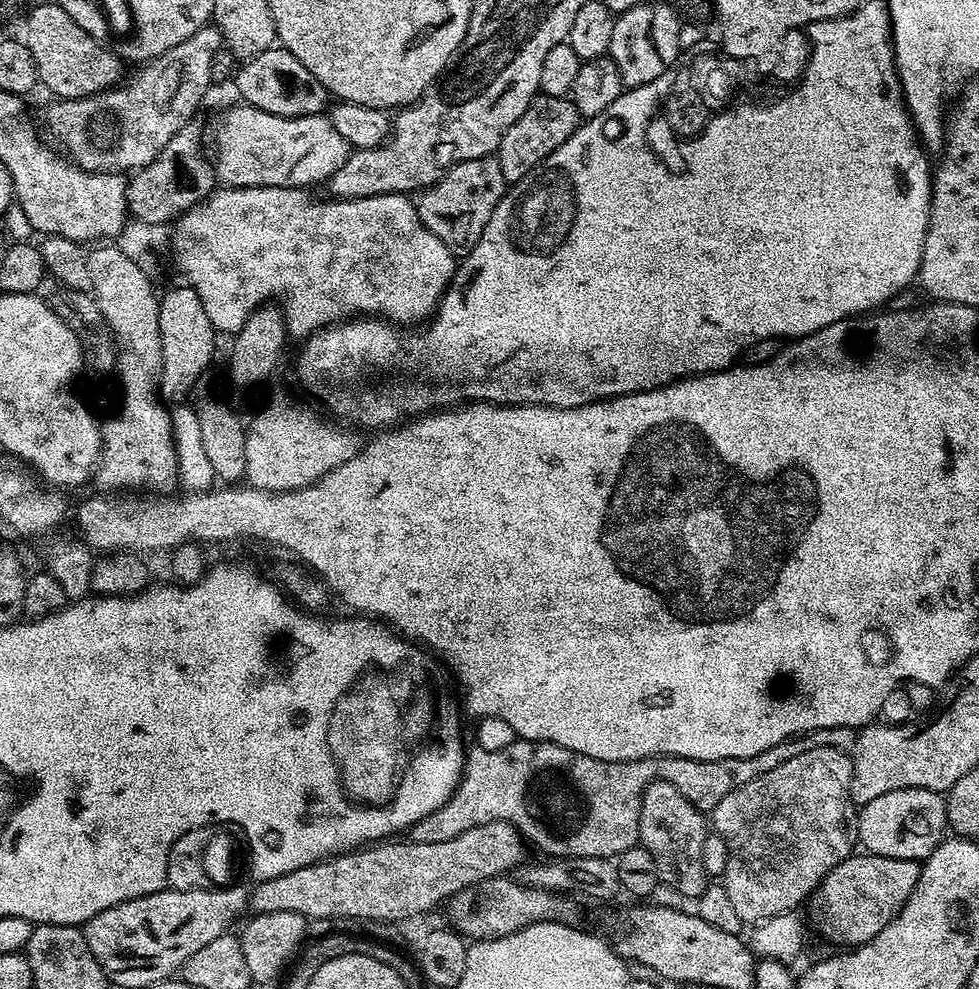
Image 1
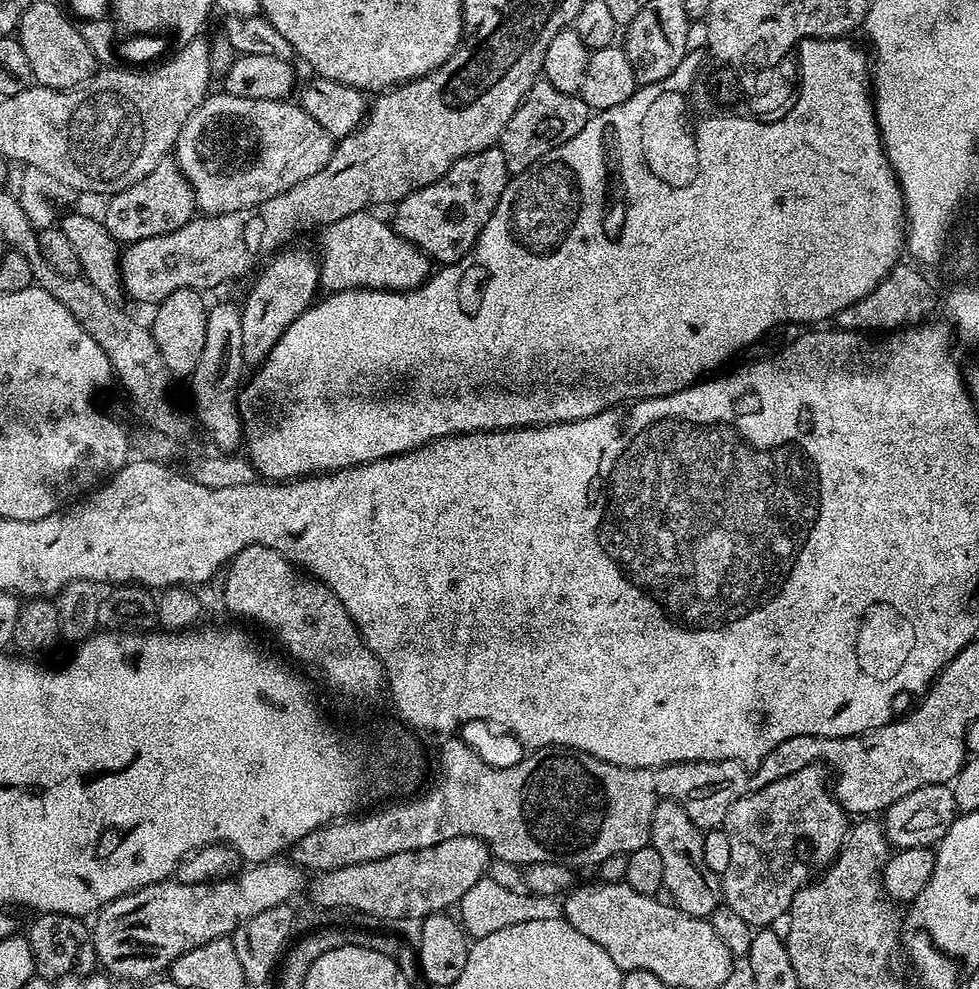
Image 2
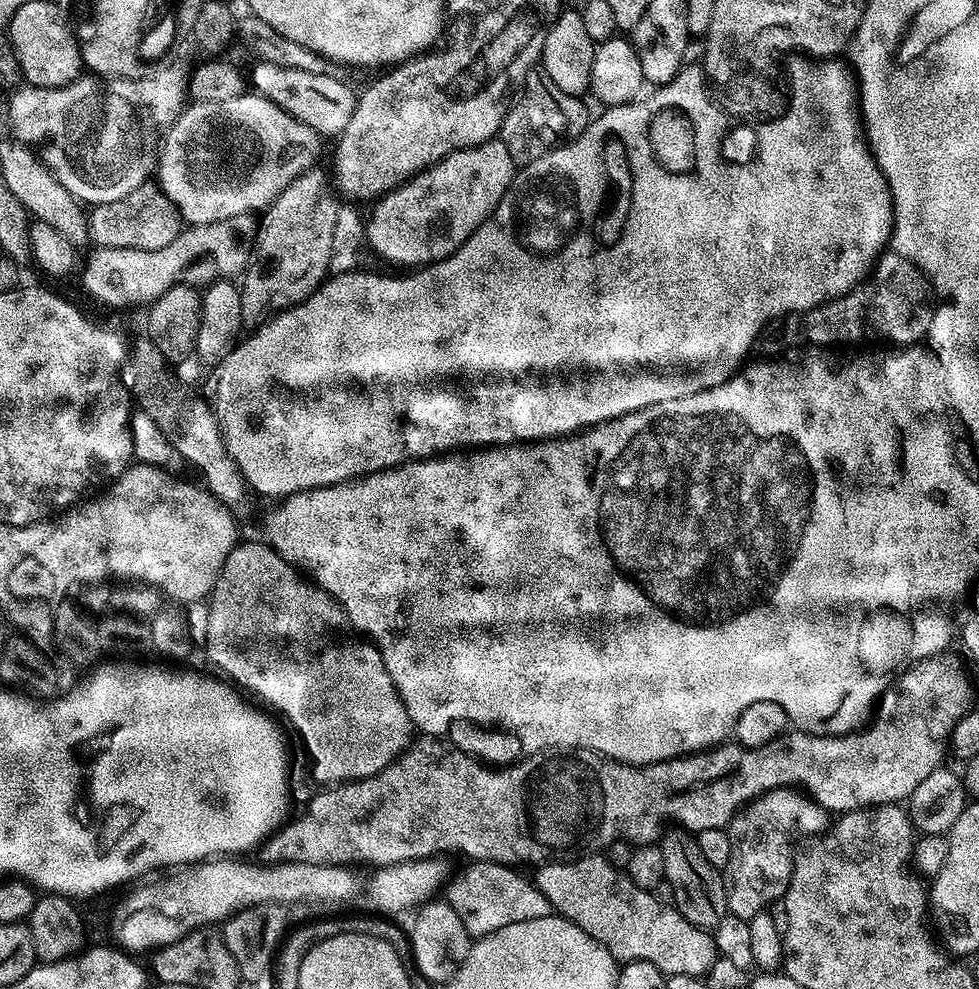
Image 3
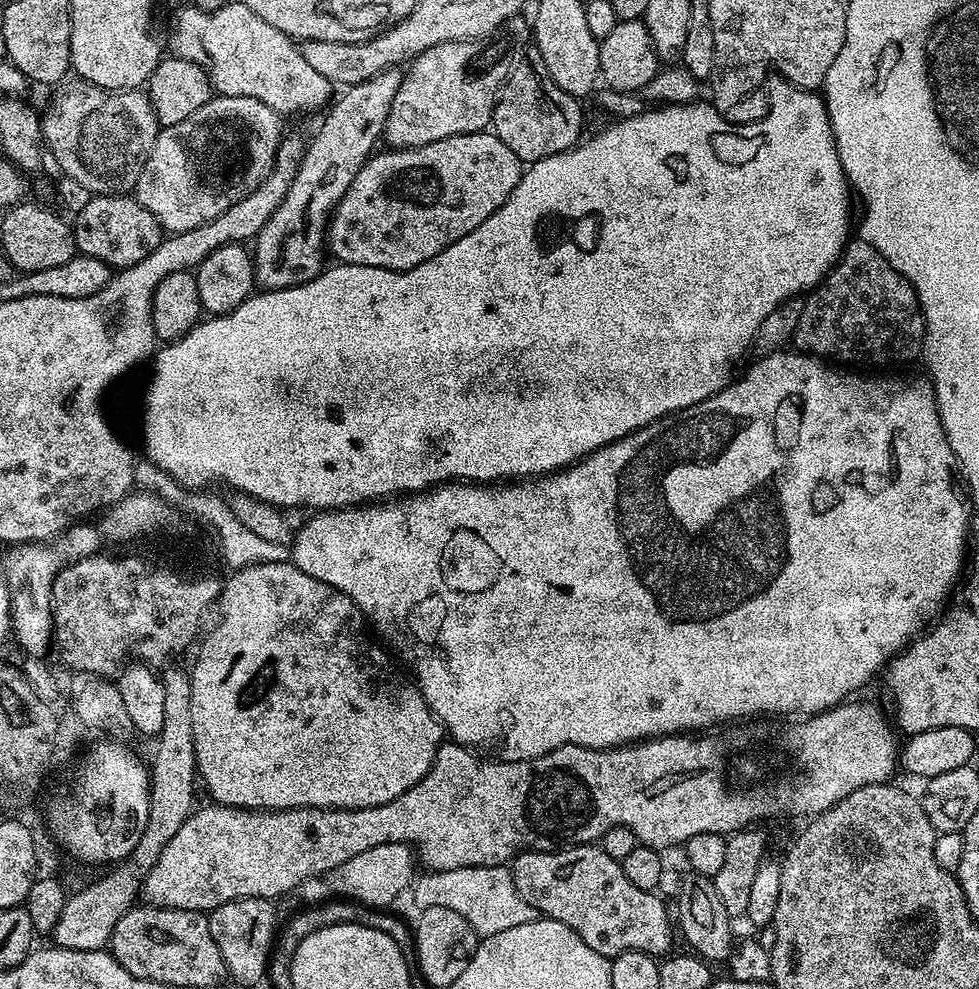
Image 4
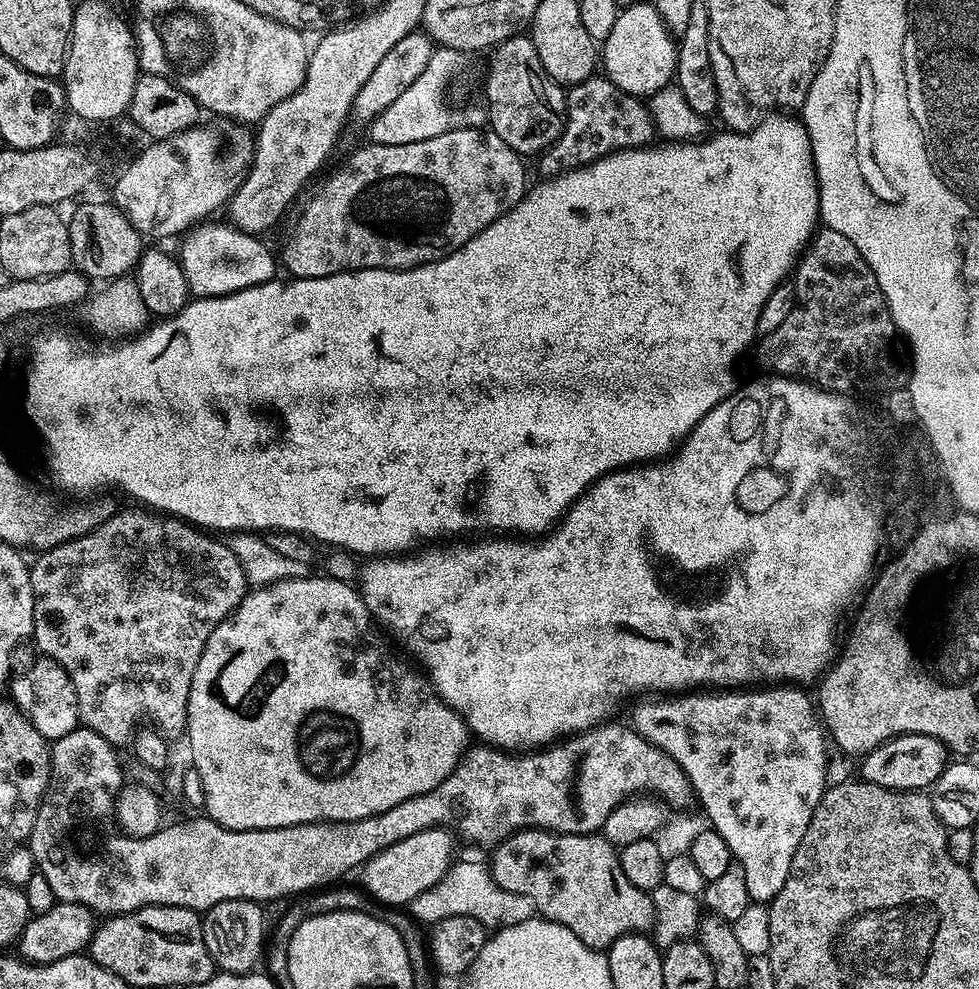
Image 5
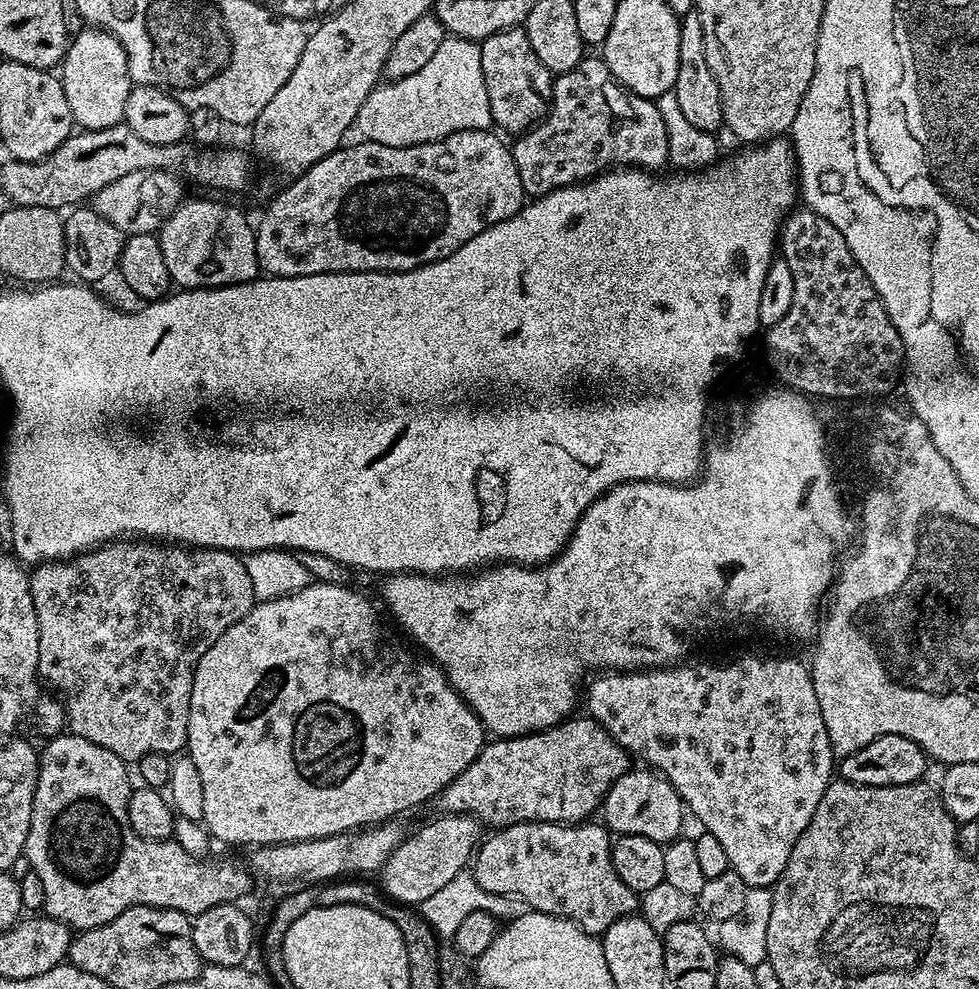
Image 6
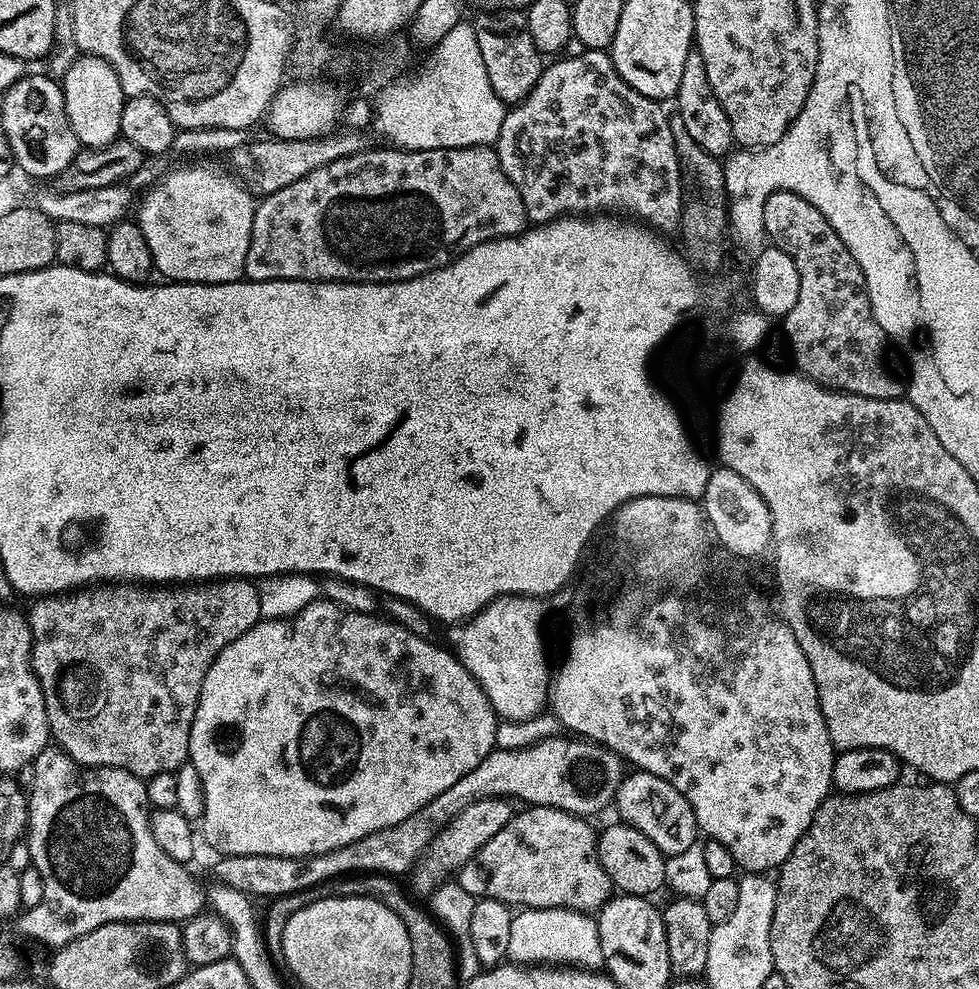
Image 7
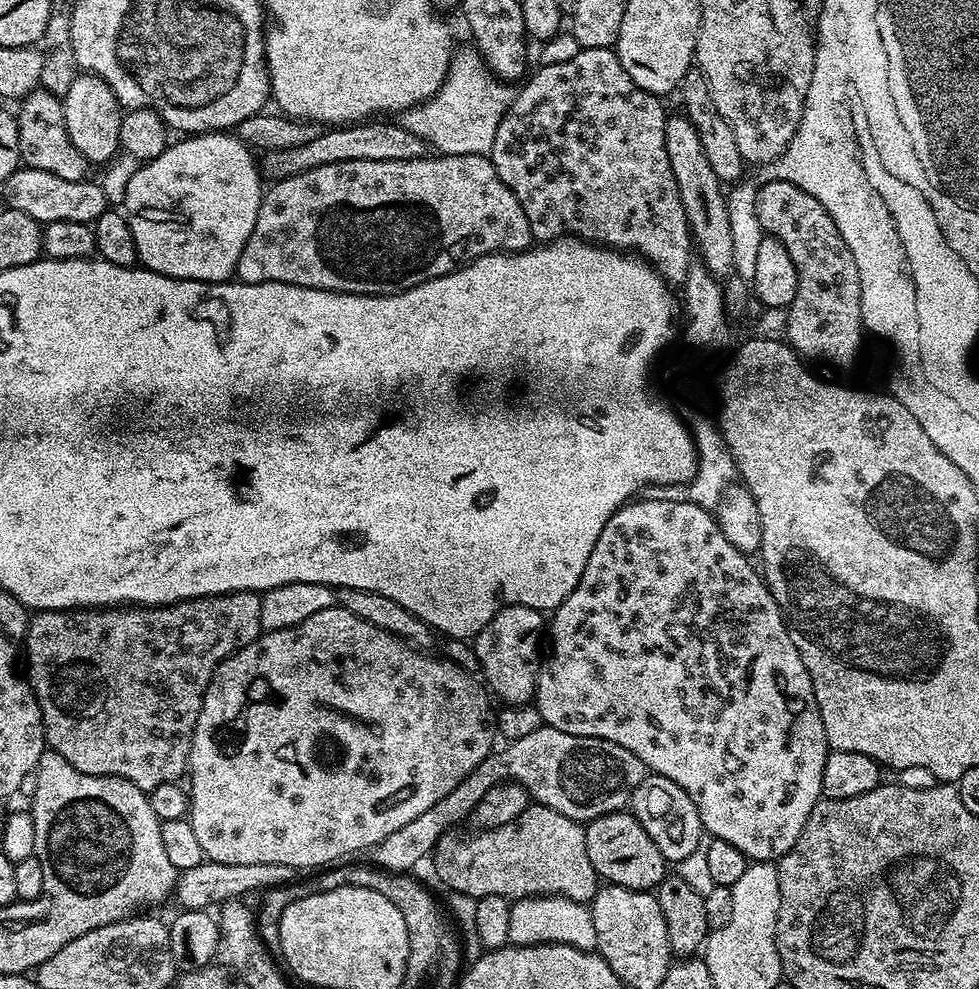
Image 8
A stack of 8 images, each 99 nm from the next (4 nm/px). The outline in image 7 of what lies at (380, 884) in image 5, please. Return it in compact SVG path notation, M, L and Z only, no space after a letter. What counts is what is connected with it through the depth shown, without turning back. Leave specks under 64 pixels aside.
M504 798L475 800L470 806L466 806L466 810L462 810L462 814L458 814L458 818L450 821L434 837L427 851L420 856L418 863L411 869L410 877L412 876L413 886L424 894L431 894L451 877L448 876L451 872L452 875L459 873L464 864L473 860L478 854L478 850L482 850L482 846L486 846L486 842L490 842L490 838L494 838L494 834L498 834L498 830L502 830L502 826L506 826L506 822L512 820L514 808L511 806L513 807Z

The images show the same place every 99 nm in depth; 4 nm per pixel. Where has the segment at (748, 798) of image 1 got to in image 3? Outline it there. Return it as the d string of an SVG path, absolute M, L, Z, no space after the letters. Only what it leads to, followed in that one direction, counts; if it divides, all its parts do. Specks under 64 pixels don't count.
M776 788L773 792L747 805L746 811L738 814L726 831L730 838L730 862L724 869L724 893L728 899L728 910L731 915L740 920L750 921L754 914L765 911L769 906L777 903L788 889L788 880L792 877L792 832L812 832L819 834L829 827L830 816L814 800L798 798L791 789Z

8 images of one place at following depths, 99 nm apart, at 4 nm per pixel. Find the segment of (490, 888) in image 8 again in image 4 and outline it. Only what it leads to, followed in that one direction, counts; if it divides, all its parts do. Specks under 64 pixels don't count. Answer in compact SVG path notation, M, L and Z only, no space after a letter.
M595 843L546 852L522 852L511 861L510 871L518 894L537 908L541 917L570 926L598 954L615 958L624 952L645 952L664 958L673 951L665 901L656 892L638 890L626 878L623 863L610 858Z

